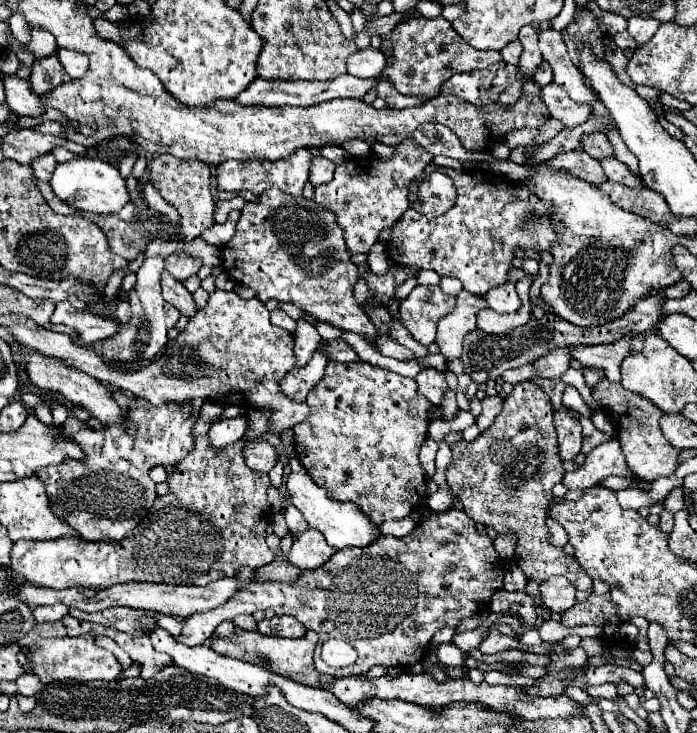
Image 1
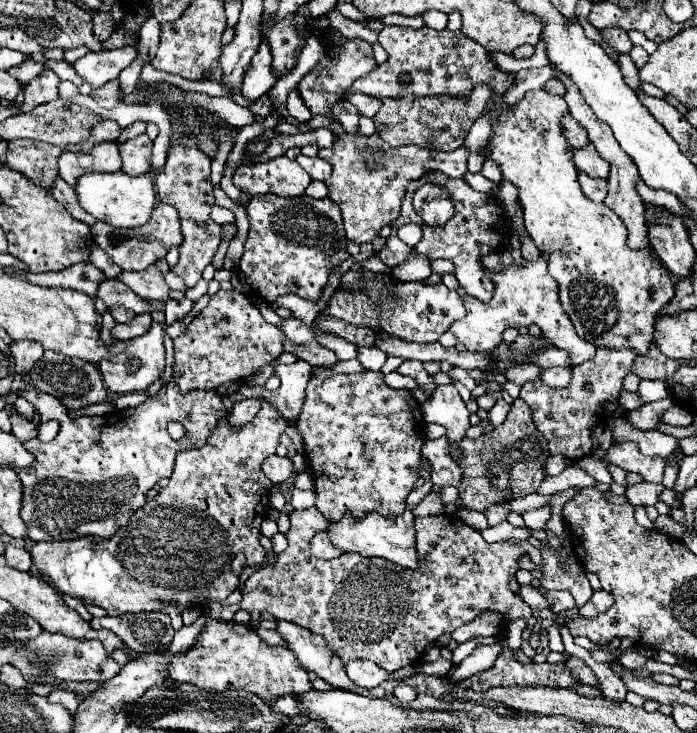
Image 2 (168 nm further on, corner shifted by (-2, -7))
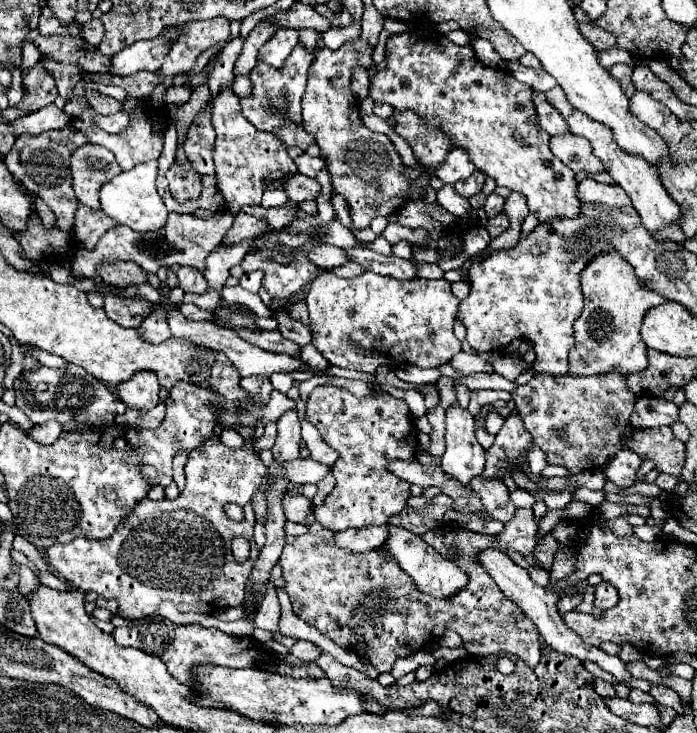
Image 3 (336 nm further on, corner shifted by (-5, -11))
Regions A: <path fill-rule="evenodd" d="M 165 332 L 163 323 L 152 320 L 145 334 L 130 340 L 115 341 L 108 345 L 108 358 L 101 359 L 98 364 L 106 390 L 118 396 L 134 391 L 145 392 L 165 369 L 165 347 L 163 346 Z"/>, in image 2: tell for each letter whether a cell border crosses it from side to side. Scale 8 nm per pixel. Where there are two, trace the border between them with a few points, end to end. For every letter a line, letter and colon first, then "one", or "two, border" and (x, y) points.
A: one

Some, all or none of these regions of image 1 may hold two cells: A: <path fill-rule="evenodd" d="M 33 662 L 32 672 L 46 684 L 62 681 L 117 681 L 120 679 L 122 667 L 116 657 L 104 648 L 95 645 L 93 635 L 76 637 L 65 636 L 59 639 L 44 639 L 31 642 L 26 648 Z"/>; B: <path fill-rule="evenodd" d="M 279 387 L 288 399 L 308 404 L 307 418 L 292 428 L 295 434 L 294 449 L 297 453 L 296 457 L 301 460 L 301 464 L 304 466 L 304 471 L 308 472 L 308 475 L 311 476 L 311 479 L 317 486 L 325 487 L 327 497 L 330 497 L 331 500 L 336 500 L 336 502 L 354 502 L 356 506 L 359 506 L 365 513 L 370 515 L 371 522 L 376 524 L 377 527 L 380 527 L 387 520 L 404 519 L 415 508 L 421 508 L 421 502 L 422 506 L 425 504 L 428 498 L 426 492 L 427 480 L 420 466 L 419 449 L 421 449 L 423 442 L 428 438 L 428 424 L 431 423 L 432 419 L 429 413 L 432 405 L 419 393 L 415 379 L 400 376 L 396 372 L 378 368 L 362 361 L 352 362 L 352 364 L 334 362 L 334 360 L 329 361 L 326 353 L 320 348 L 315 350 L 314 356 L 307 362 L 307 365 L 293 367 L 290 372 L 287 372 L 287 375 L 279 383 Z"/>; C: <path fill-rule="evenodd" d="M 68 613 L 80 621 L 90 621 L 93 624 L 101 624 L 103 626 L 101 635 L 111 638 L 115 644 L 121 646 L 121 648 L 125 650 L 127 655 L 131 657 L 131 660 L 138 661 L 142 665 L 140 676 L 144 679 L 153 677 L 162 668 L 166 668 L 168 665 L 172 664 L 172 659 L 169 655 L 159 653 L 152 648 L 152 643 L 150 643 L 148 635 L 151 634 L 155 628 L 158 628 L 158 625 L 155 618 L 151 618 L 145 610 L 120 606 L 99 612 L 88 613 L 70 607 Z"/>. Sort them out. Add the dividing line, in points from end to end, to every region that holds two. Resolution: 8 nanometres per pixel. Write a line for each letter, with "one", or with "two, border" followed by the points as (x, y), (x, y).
A: one
B: two, border (330, 361), (323, 369), (318, 382), (306, 395), (305, 401)
C: two, border (103, 626), (113, 627), (134, 637), (147, 637)

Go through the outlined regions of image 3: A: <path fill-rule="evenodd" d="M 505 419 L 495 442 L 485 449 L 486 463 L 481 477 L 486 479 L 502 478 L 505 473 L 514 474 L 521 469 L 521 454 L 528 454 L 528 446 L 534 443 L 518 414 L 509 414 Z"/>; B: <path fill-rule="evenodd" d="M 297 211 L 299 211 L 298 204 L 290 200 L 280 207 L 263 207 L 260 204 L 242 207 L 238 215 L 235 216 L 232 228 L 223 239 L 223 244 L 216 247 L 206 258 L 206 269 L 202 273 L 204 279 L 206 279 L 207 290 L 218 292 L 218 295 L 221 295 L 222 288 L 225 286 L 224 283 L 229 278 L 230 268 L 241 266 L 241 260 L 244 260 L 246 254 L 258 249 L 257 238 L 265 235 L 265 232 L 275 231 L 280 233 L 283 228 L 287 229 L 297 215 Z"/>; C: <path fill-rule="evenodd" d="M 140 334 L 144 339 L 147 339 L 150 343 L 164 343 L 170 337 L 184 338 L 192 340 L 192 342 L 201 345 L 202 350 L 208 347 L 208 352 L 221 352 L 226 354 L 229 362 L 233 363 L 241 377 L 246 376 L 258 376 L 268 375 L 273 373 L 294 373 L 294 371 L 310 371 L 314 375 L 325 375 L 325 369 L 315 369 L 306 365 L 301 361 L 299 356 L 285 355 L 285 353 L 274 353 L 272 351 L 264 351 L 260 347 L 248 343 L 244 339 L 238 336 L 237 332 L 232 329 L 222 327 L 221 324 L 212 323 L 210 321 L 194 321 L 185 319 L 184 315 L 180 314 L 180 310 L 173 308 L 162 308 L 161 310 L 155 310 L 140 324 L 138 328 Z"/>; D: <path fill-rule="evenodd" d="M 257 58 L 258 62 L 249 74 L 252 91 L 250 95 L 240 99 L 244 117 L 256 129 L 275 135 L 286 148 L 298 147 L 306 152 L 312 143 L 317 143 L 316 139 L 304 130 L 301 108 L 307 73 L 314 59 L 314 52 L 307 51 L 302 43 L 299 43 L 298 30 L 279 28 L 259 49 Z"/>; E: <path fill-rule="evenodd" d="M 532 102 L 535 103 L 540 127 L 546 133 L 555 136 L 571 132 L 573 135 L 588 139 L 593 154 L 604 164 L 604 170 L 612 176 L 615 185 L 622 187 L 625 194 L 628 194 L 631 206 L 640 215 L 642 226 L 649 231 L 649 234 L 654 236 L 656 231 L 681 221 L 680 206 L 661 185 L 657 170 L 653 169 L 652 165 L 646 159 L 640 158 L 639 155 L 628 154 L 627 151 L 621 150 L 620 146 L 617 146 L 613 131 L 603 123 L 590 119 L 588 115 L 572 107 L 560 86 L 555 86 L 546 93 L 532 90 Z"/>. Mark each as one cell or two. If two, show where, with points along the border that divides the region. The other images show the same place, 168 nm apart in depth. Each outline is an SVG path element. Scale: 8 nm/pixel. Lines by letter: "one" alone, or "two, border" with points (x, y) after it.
A: one
B: two, border (257, 237), (253, 236), (238, 242), (223, 244)
C: two, border (164, 308), (169, 329), (173, 335)
D: two, border (298, 41), (281, 66), (274, 67), (265, 62), (258, 61)
E: two, border (545, 93), (546, 99), (564, 119), (569, 131)

